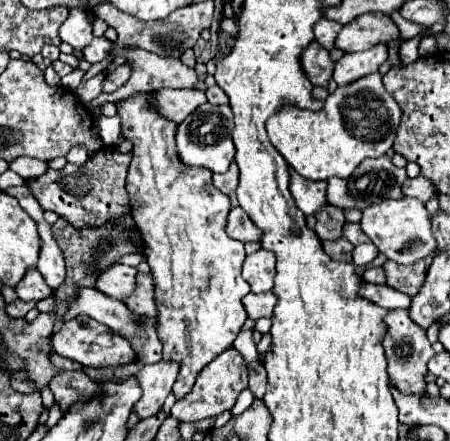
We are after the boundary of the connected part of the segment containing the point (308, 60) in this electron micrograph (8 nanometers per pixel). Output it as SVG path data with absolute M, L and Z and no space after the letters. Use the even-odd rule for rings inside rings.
M311 42L307 50L303 50L303 72L311 80L313 86L327 86L329 78L333 76L333 66L335 62L329 58L329 52L323 50L317 42Z

